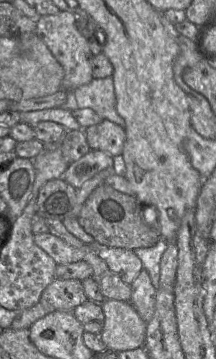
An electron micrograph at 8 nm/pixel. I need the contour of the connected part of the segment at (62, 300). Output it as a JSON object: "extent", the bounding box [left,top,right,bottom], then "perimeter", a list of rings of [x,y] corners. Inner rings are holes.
{"extent":[40,279,87,311],"perimeter":[[[76,279],[52,281],[43,291],[40,304],[56,311],[73,311],[87,301],[82,281]]]}

